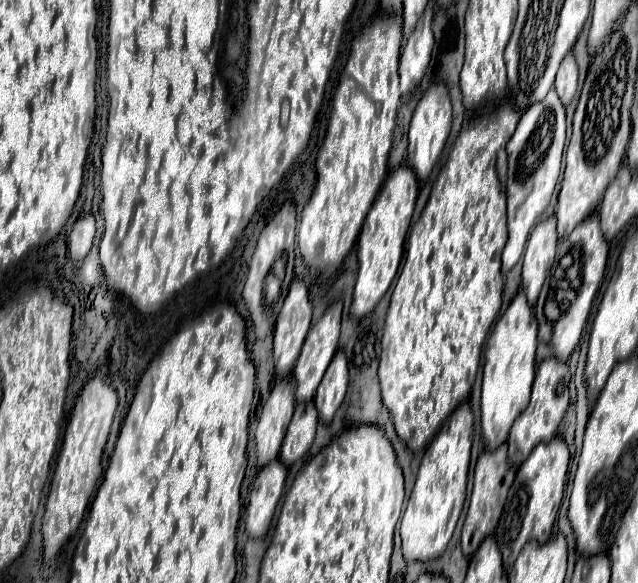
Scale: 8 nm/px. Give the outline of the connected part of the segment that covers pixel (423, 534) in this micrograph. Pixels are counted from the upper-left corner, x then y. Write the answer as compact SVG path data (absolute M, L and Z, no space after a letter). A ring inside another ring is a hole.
M463 402L429 444L427 458L421 460L415 488L411 492L407 510L401 518L403 556L407 562L417 560L427 562L439 558L453 536L453 530L457 526L465 502L467 472L471 458L471 434L473 434L473 414L469 404Z

